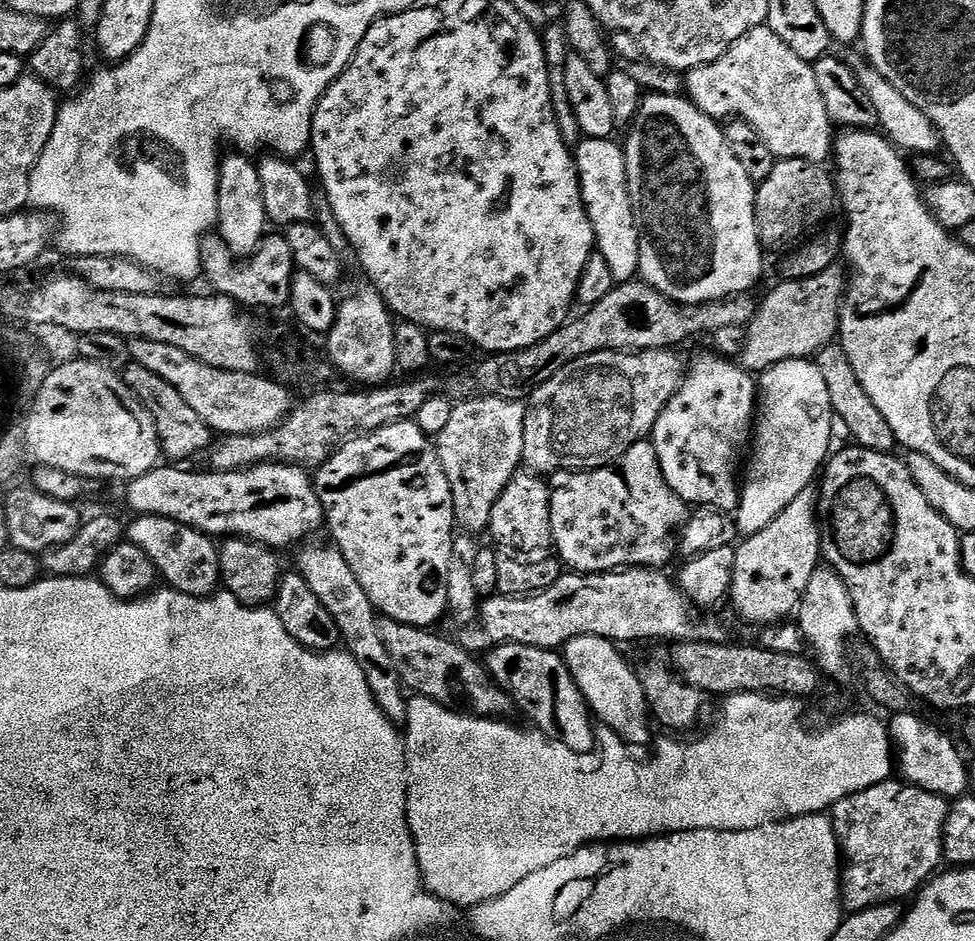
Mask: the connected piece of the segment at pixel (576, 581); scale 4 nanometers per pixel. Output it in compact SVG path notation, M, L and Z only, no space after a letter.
M621 568L618 572L586 572L583 574L569 571L567 574L561 574L558 582L554 582L554 586L546 586L546 590L536 592L532 596L501 596L499 594L493 594L481 599L474 615L465 623L469 624L461 630L460 636L458 635L458 643L470 653L484 654L499 644L521 644L522 646L560 650L574 638L582 638L583 636L597 636L603 640L613 641L620 646L625 646L624 644L630 643L631 640L668 640L667 642L683 642L686 640L723 641L725 639L724 628L718 621L704 620L699 624L698 621L691 620L691 618L688 617L690 601L684 596L684 593L681 592L680 585L677 581L673 579L672 576L671 578L668 577L666 573L667 571L659 568Z

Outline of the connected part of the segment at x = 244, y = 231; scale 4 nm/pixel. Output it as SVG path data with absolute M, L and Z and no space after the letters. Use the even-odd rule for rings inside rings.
M225 155L220 161L218 178L218 218L216 228L224 240L224 247L237 258L255 254L270 228L268 211L262 206L262 178L258 178L256 164L247 155Z

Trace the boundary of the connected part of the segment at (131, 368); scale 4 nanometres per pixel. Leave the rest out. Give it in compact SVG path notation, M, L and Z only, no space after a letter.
M135 362L129 363L122 375L126 386L132 388L134 395L143 402L144 409L151 414L160 439L160 451L167 459L168 456L172 459L169 461L188 462L184 460L211 449L214 443L212 429L206 426L206 422L202 422L202 418L198 418L198 414L194 414L194 410L190 410L190 406L186 406L186 398L182 398L182 394L178 394L178 390L170 386L170 382L158 378L158 374L150 374L146 366Z

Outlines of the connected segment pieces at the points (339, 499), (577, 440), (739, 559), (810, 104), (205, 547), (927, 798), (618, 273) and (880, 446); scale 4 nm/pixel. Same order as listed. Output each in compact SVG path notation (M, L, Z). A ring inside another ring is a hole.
M403 420L380 430L368 432L364 436L354 436L351 440L344 441L326 463L315 469L314 485L316 494L320 499L320 505L324 508L326 528L332 531L331 543L337 551L345 556L346 562L349 563L350 569L358 578L358 582L361 583L375 611L381 617L390 620L397 620L415 628L431 629L435 625L432 623L443 612L449 611L448 599L446 598L446 566L450 566L450 549L453 545L452 539L456 535L456 515L452 509L450 482L446 482L446 474L442 470L440 460L436 457L433 441L425 436L423 430L412 420Z
M672 350L599 352L562 366L526 401L523 467L533 474L604 468L630 446L649 439L658 414L680 389L682 364L680 368L676 354Z
M809 486L766 526L766 530L758 530L758 534L747 537L744 545L737 547L734 558L733 578L730 591L732 608L748 624L760 624L759 626L771 626L781 623L785 618L797 611L800 607L800 599L810 583L810 574L821 567L820 555L820 528L818 525L818 492L815 487Z
M761 26L750 30L742 38L738 38L738 42L734 42L726 50L726 54L722 54L722 58L718 58L718 62L710 62L701 68L695 68L693 72L687 73L683 77L683 87L686 89L687 99L691 100L698 110L702 110L707 116L711 116L717 122L727 122L733 118L744 120L758 132L762 138L762 142L766 142L766 146L770 148L772 153L782 160L809 160L815 164L824 164L825 161L833 155L834 152L834 125L828 117L826 110L826 102L822 102L822 90L818 90L818 78L814 78L814 70L809 61L798 58L798 54L794 54L794 50L790 50L790 46L786 46L786 42L782 42L782 38L778 38L778 34L774 34L774 30L770 30L767 26Z
M139 516L133 521L126 528L127 541L145 552L157 573L173 591L198 598L215 593L220 584L219 556L211 537L196 528L161 516Z
M889 778L861 792L842 798L830 810L830 819L840 843L842 871L840 899L849 913L879 904L915 897L941 867L944 855L944 827L950 804L945 797L930 793L900 778Z
M585 137L575 147L574 159L580 178L584 209L595 232L596 248L601 252L618 284L637 277L640 268L640 233L629 202L628 175L623 147L613 139Z
M838 342L827 344L814 357L822 379L826 381L826 391L830 394L830 406L835 419L844 423L844 428L853 436L855 443L861 448L869 448L875 452L889 454L897 451L898 445L894 430L890 430L890 422L882 418L882 410L870 402L870 394L862 390L862 382L858 382L858 374L854 374L854 366L850 366L850 358L846 358L846 350Z

